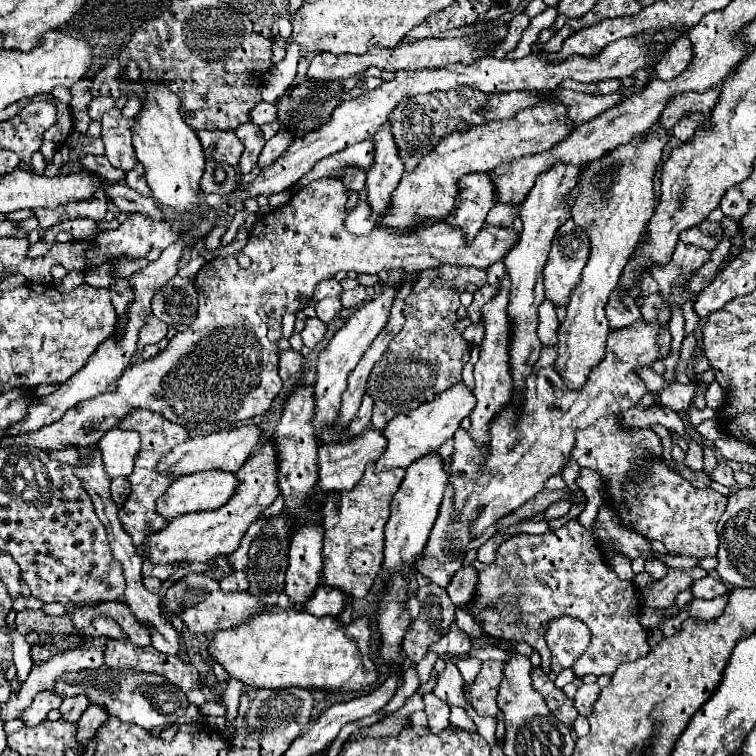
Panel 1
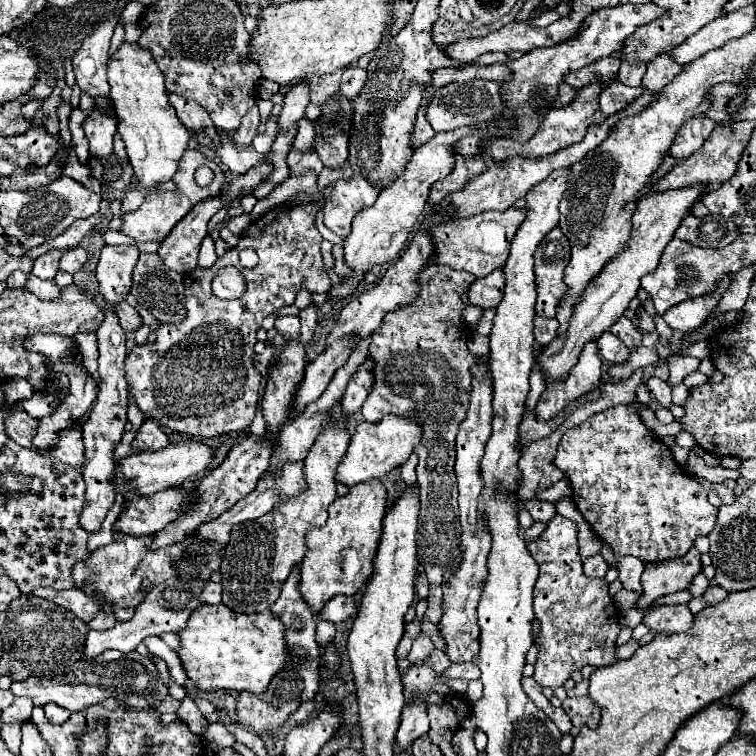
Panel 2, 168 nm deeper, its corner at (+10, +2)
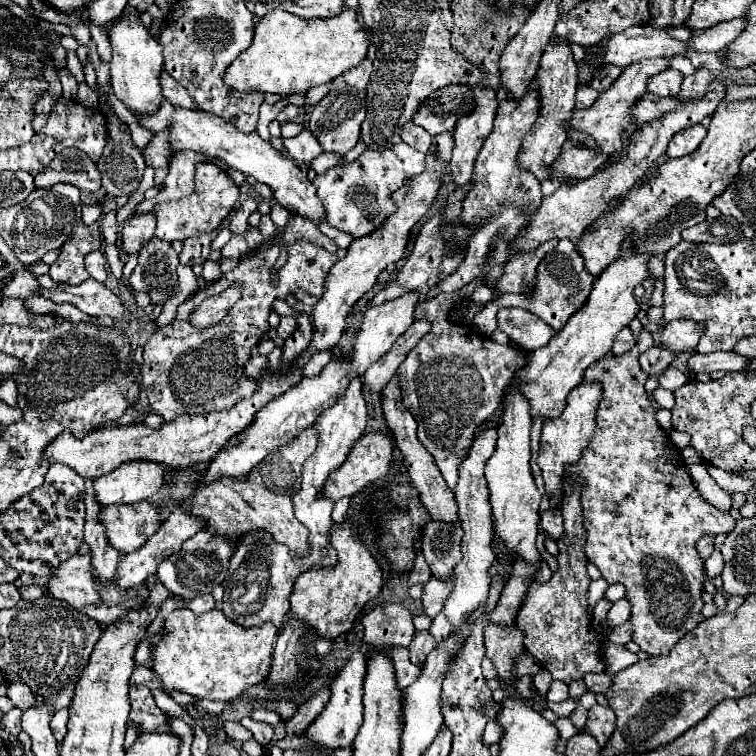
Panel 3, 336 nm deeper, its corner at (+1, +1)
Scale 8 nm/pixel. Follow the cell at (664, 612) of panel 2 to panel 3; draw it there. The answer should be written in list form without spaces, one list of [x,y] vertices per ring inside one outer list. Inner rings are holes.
[[[644,330],[644,332],[640,334],[638,344],[636,344],[634,348],[630,348],[630,352],[624,352],[622,356],[602,358],[602,360],[594,362],[594,364],[584,372],[582,382],[598,382],[598,384],[602,384],[602,400],[600,400],[600,406],[598,406],[598,412],[596,412],[596,432],[594,432],[594,436],[592,436],[592,440],[590,440],[590,446],[588,446],[588,450],[582,454],[582,458],[578,460],[578,464],[574,464],[574,466],[568,468],[568,474],[578,474],[578,476],[582,476],[582,478],[588,482],[588,486],[582,490],[584,528],[586,528],[584,552],[586,552],[588,562],[592,562],[592,564],[602,572],[602,578],[604,578],[608,584],[624,584],[624,588],[626,588],[626,598],[630,600],[630,606],[632,606],[632,610],[630,610],[632,640],[640,646],[640,650],[644,650],[644,652],[650,654],[650,656],[666,656],[666,654],[672,650],[672,646],[674,646],[684,634],[688,634],[690,630],[694,630],[694,626],[698,626],[698,624],[704,620],[704,616],[702,616],[702,606],[704,606],[704,602],[702,602],[702,598],[700,598],[700,594],[702,594],[702,590],[704,590],[704,560],[702,560],[702,556],[700,556],[698,550],[696,550],[696,542],[698,542],[702,536],[706,536],[706,534],[728,534],[728,532],[732,532],[732,528],[734,528],[736,522],[734,522],[734,518],[732,518],[728,512],[722,512],[722,510],[718,510],[718,508],[714,508],[714,506],[710,506],[708,502],[702,500],[702,496],[698,494],[698,490],[696,490],[694,484],[692,484],[692,478],[690,478],[688,468],[686,468],[686,464],[684,464],[684,460],[682,460],[682,456],[680,456],[680,450],[670,442],[668,434],[658,426],[658,422],[656,422],[656,418],[654,418],[654,416],[656,416],[656,408],[652,406],[652,402],[650,402],[650,398],[648,398],[648,394],[646,394],[646,390],[644,390],[644,382],[648,380],[648,374],[644,374],[642,368],[640,368],[640,364],[638,364],[638,356],[640,356],[642,352],[646,352],[646,348],[650,348],[652,344],[654,344],[652,334]]]

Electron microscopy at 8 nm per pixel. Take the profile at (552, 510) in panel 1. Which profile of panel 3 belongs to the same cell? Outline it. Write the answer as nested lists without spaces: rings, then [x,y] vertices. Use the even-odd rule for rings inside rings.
[[[546,510],[540,514],[540,524],[542,528],[548,532],[548,536],[552,540],[560,540],[562,534],[564,534],[564,528],[562,528],[562,516],[558,510]]]

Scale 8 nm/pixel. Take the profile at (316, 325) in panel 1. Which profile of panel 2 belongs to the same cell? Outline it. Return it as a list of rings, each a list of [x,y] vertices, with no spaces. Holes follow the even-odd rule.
[[[279,317],[275,321],[275,329],[285,337],[285,339],[299,339],[301,333],[299,333],[299,319],[297,317]]]

